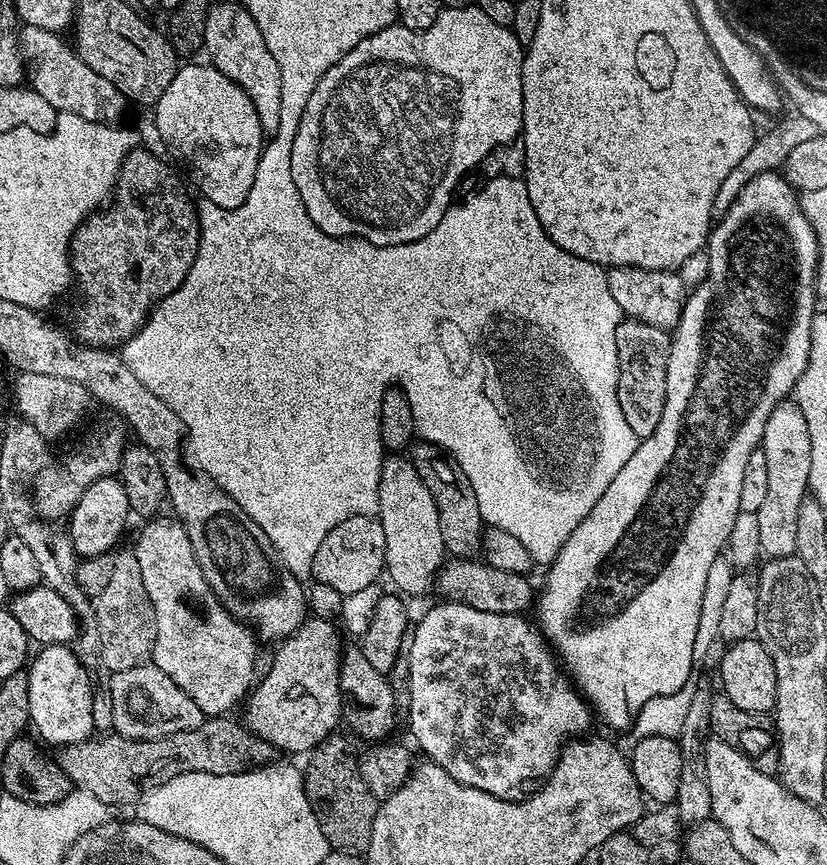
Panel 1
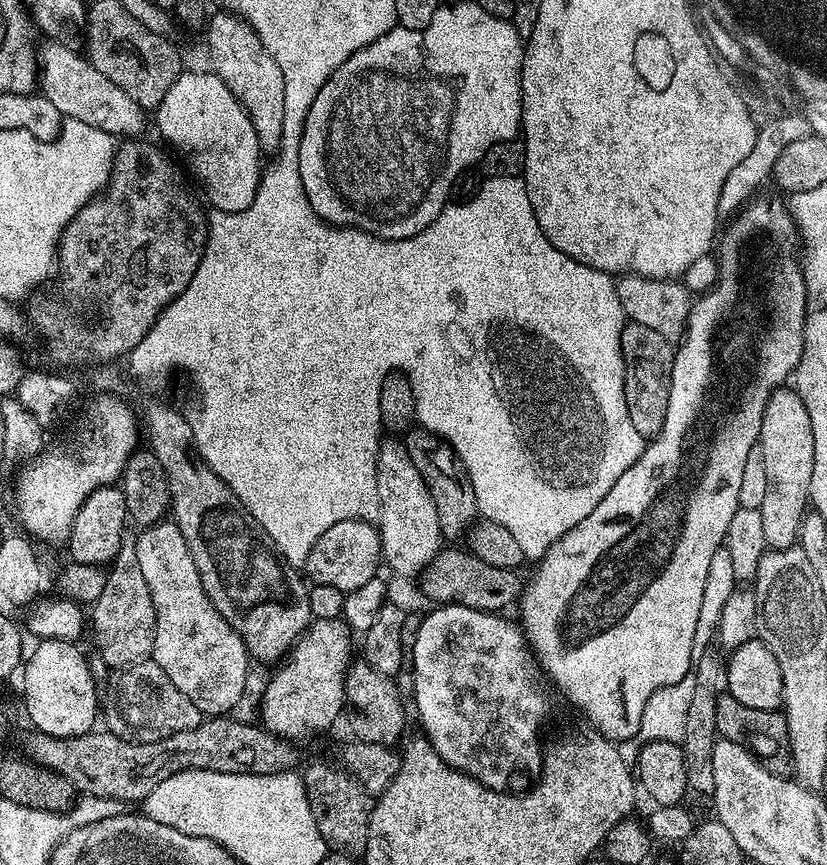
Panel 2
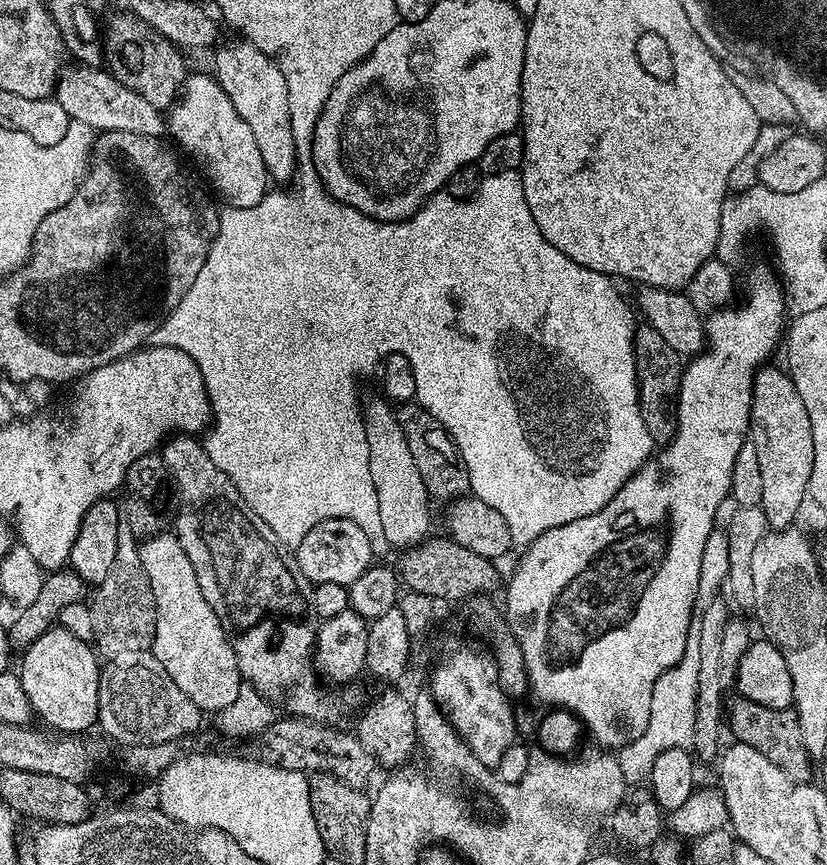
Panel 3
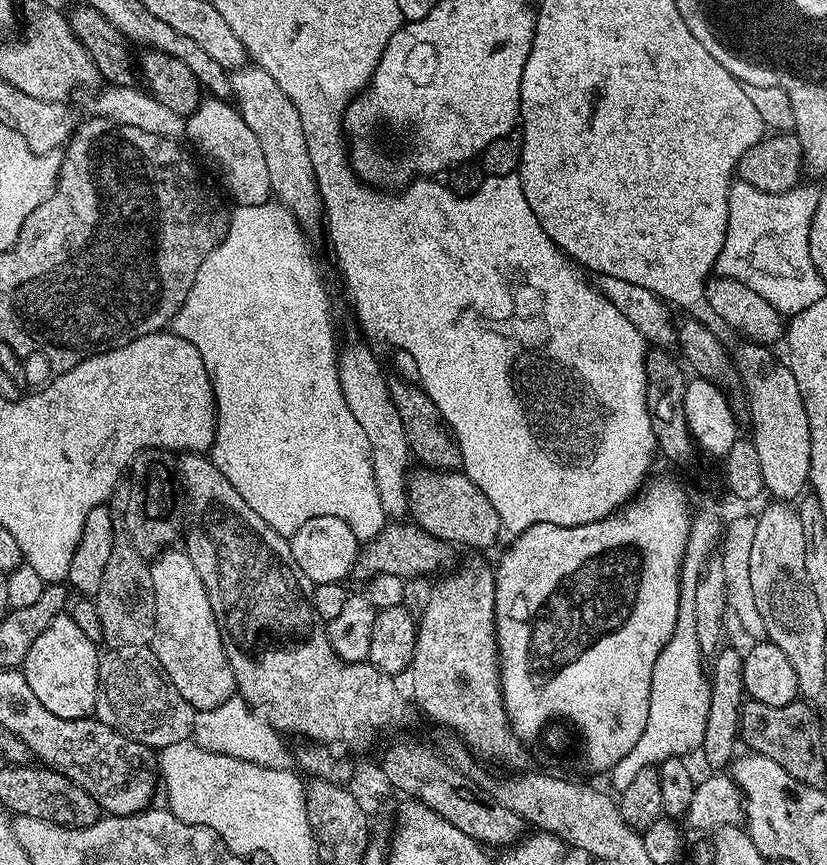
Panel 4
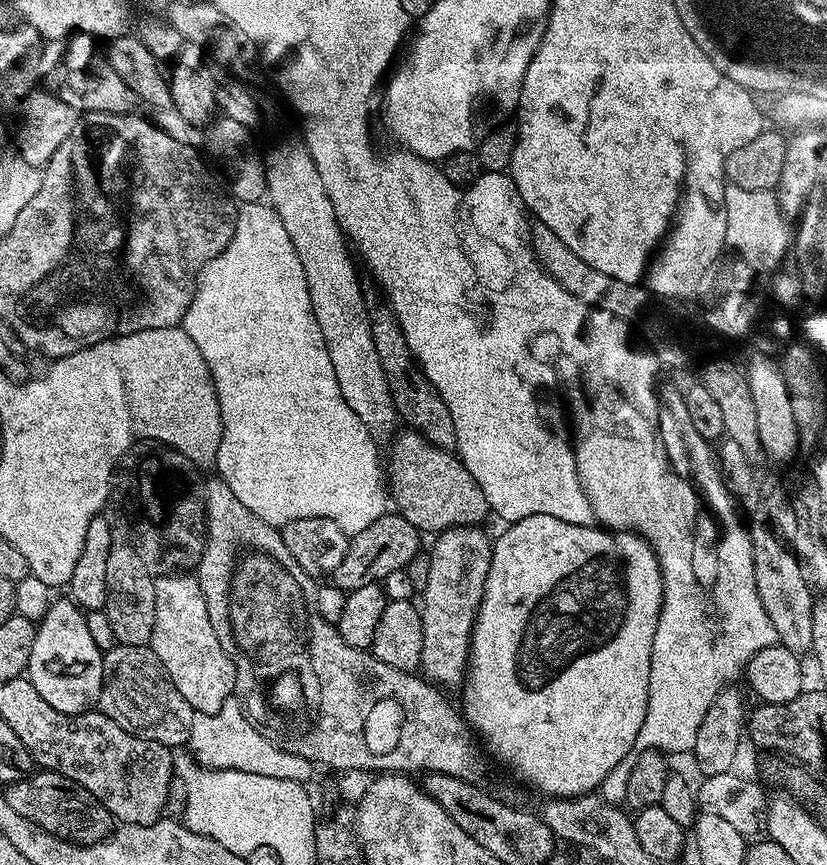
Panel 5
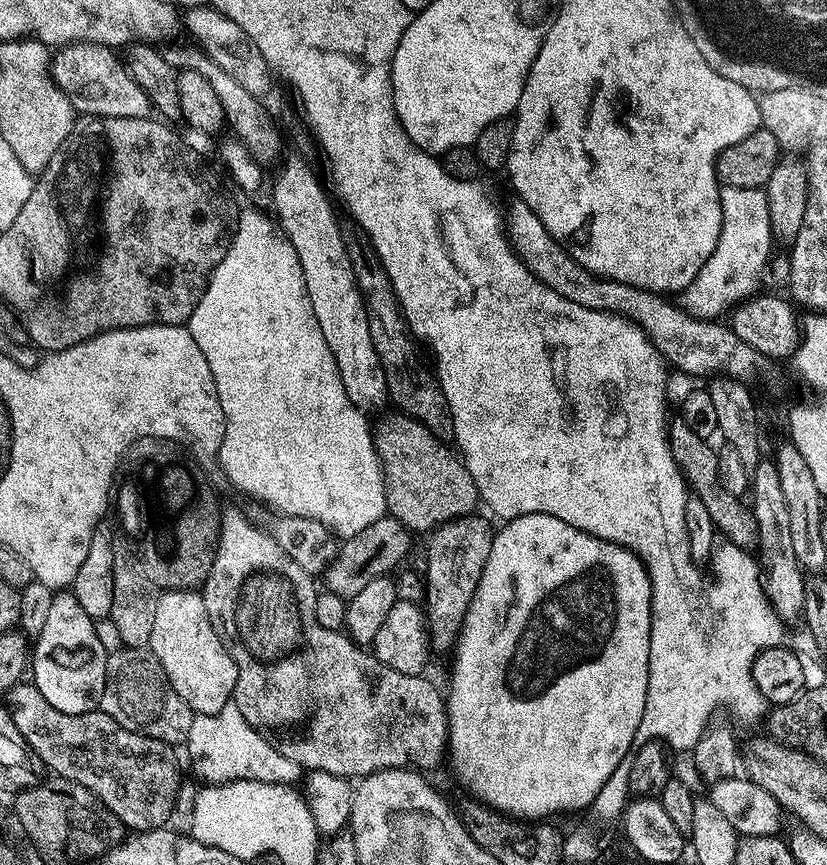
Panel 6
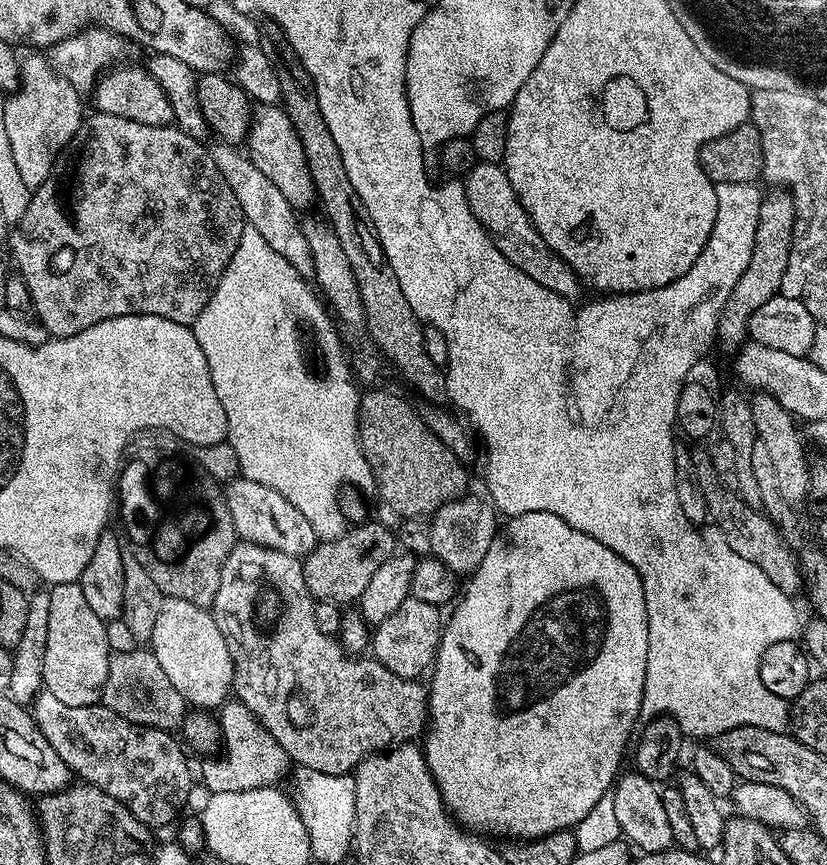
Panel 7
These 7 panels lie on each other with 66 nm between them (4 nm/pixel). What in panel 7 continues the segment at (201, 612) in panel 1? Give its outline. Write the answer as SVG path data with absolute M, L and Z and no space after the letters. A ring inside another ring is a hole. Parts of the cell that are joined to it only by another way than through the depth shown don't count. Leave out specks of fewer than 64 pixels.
M173 596L161 599L150 651L154 658L158 658L162 671L166 673L166 678L170 678L174 690L182 694L185 705L192 707L193 704L192 708L196 710L216 710L232 692L230 650L209 609L200 608L194 602L186 602Z

